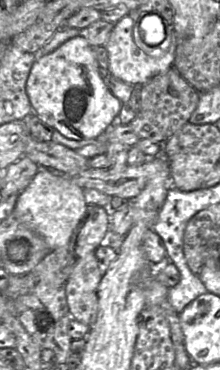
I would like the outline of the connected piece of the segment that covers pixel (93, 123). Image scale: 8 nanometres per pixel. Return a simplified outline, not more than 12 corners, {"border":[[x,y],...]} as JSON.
{"border":[[82,35],[38,57],[26,91],[66,138],[96,139],[123,105]]}

